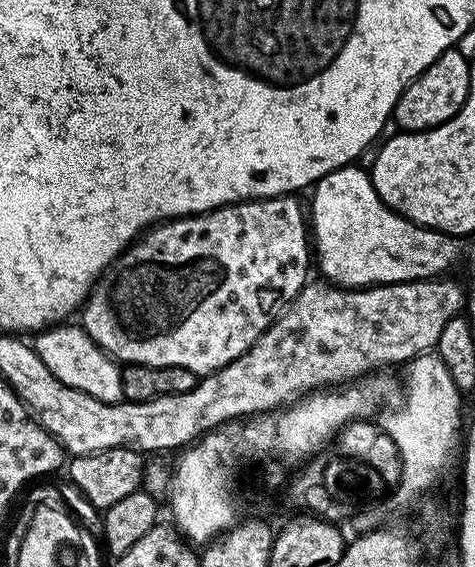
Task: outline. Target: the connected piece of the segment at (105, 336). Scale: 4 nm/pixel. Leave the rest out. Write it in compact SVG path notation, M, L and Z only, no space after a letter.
M293 196L280 198L255 198L252 202L232 202L230 206L220 206L217 210L208 210L205 214L189 214L186 218L170 218L168 222L158 222L150 226L144 234L132 242L120 254L105 273L98 278L85 305L79 314L80 325L99 344L110 358L130 366L174 366L187 368L193 374L204 376L214 374L219 368L231 364L233 358L239 357L259 340L265 330L270 330L274 322L288 310L297 293L305 287L311 266L311 242L307 237L307 214L301 211L298 199Z

